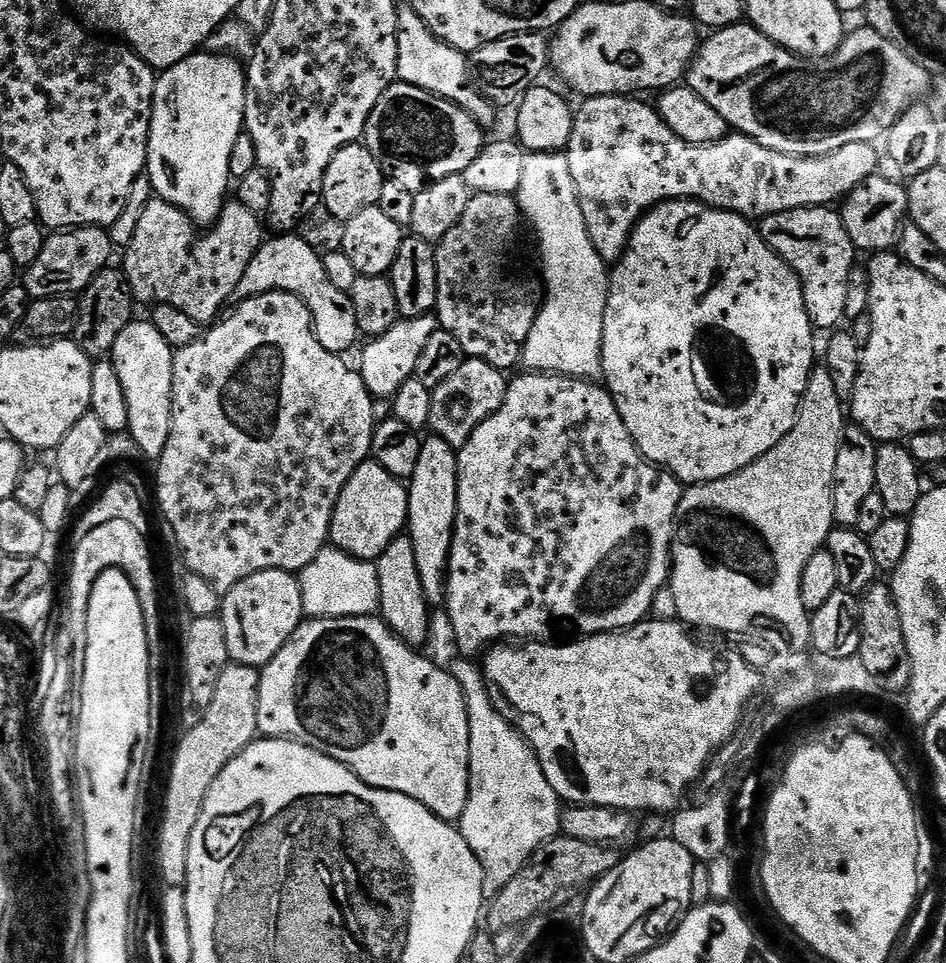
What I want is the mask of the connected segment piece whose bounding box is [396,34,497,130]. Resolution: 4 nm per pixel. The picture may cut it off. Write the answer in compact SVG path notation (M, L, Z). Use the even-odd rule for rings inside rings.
M431 35L416 36L412 45L405 47L398 54L396 63L396 78L401 84L425 88L433 96L441 96L454 102L462 110L469 112L480 123L480 127L488 130L496 120L497 109L483 91L480 92L472 85L473 65L469 57L456 48L449 48L447 44L440 43ZM469 64L469 65L468 65ZM496 111L496 112L495 112Z

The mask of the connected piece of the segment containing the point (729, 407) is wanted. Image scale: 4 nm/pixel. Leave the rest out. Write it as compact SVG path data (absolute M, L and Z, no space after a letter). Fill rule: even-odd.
M665 200L641 216L628 237L623 256L611 269L602 326L602 380L618 406L618 414L622 414L622 422L626 422L626 430L630 430L630 438L634 438L638 450L649 464L671 472L685 485L709 484L711 480L721 480L741 472L762 458L762 454L774 450L774 446L794 430L796 416L800 413L800 397L818 360L818 348L816 352L812 335L814 329L806 314L806 298L800 279L794 269L761 238L759 227L751 219L737 212L710 208L698 200Z

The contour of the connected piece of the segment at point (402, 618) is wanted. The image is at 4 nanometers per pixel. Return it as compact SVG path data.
M406 534L398 535L375 560L380 595L379 615L403 644L421 646L428 640L428 611L430 605L418 578L418 558L414 558L414 542Z

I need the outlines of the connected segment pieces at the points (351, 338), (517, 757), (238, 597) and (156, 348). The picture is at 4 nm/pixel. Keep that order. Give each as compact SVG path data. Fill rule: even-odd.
M276 234L273 240L265 239L254 254L250 266L246 266L246 274L242 274L242 282L238 282L236 287L235 299L249 300L267 292L289 292L302 300L312 315L312 326L316 329L318 342L322 342L326 350L348 354L356 340L361 339L351 295L338 290L338 286L326 278L321 253L306 246L300 235Z
M456 658L450 664L454 682L464 695L464 705L470 726L470 770L468 771L468 801L466 810L458 821L464 841L474 850L478 862L484 871L484 895L491 898L522 870L522 866L542 847L547 840L556 839L560 832L562 801L556 795L554 786L546 782L546 774L542 774L542 766L536 757L536 751L526 743L520 731L510 723L494 706L488 693L488 681L479 663L468 658Z
M262 570L242 578L238 586L223 593L218 613L226 630L226 646L231 663L263 669L286 646L305 619L300 581L293 573L282 570Z
M133 319L131 324L118 334L110 359L126 394L128 407L128 432L138 444L145 461L159 461L162 450L172 429L172 375L174 374L174 348L154 323Z

